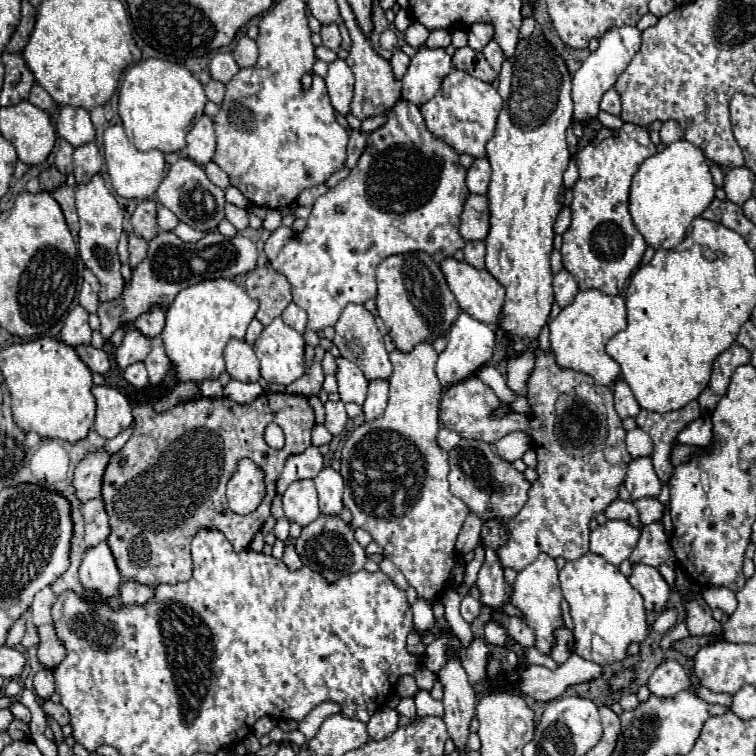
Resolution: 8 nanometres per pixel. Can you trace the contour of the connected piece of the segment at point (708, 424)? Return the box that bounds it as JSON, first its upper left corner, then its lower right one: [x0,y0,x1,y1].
[676,417,712,447]

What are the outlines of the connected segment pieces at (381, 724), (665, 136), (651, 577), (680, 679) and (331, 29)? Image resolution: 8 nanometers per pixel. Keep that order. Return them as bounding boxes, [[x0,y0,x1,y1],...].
[[368,709,398,741],[660,121,684,145],[628,565,670,613],[648,659,692,697],[320,23,340,51]]

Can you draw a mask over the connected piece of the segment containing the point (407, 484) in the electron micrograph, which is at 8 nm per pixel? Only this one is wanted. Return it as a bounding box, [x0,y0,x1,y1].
[340,341,470,601]

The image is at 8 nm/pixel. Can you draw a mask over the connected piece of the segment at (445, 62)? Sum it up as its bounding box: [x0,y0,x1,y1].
[402,47,450,105]

